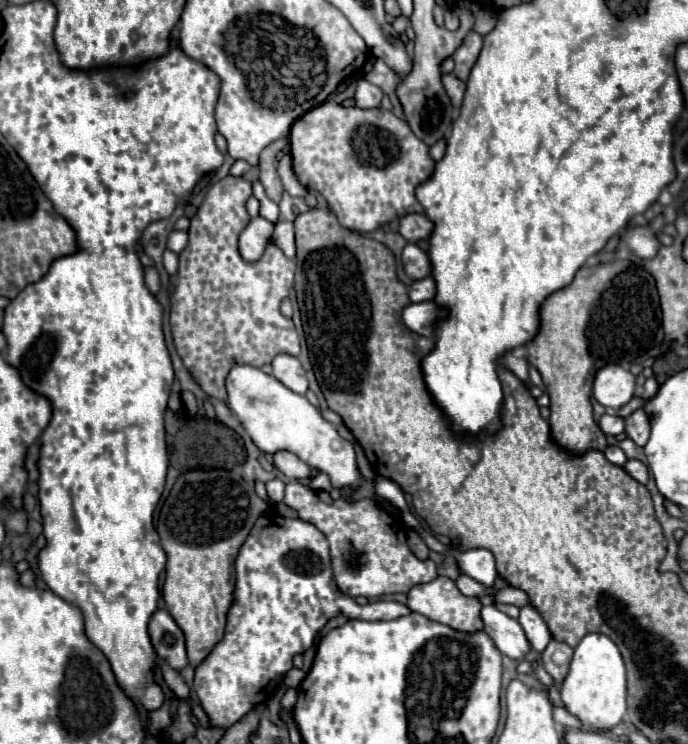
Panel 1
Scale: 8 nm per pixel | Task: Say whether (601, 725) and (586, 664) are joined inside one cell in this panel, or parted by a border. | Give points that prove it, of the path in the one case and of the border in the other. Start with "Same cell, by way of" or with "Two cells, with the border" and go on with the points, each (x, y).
Same cell, by way of (601, 698)

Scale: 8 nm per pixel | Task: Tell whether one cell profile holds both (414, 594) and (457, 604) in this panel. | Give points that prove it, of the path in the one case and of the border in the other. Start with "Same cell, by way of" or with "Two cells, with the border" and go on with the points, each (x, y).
Same cell, by way of (438, 601)

